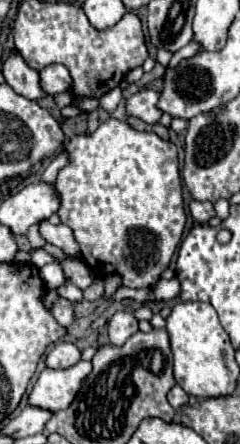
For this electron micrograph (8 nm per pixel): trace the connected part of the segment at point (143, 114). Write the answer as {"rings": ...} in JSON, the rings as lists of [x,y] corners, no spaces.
{"rings":[[[138,90],[126,100],[126,114],[144,120],[146,124],[156,124],[162,112],[156,108],[158,92],[156,90]]]}

